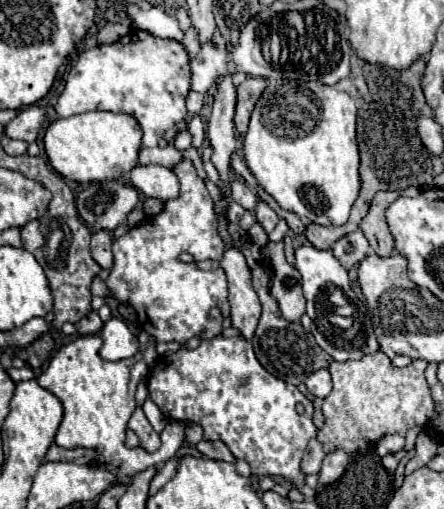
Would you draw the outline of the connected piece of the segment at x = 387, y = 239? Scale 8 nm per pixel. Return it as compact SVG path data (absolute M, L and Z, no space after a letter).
M409 186L407 190L401 190L401 192L377 192L377 196L373 198L371 206L369 206L369 212L367 216L361 220L359 228L363 230L365 238L369 240L373 252L377 256L389 256L393 254L393 236L387 228L387 222L385 222L385 208L397 198L397 196L417 196L419 190Z

